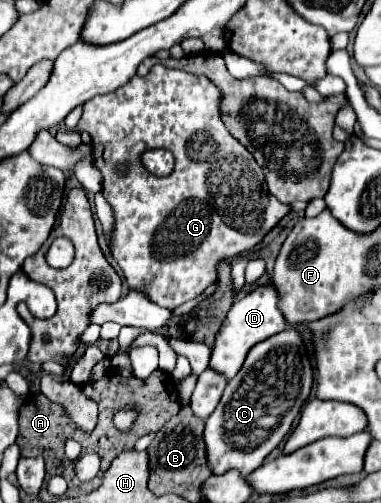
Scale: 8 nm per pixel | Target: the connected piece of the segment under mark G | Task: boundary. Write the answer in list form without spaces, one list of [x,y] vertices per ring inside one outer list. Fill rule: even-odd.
[[[154,65],[146,77],[138,77],[136,75],[136,77],[130,79],[130,83],[118,87],[116,91],[106,93],[106,95],[96,95],[96,97],[92,97],[90,101],[86,101],[82,105],[84,107],[84,113],[82,113],[82,119],[78,121],[78,129],[80,131],[88,131],[90,137],[92,137],[92,157],[94,157],[94,165],[104,175],[102,195],[110,203],[112,213],[114,213],[114,231],[112,231],[112,239],[110,239],[112,257],[116,259],[116,263],[124,271],[124,277],[126,277],[130,289],[142,291],[152,303],[156,303],[160,307],[166,307],[166,309],[176,309],[182,303],[198,297],[208,285],[216,282],[216,277],[218,277],[216,267],[218,267],[220,261],[224,261],[228,257],[236,257],[236,255],[240,255],[240,253],[256,247],[258,243],[262,243],[262,239],[278,225],[278,221],[292,211],[290,205],[284,205],[276,197],[270,197],[270,193],[266,193],[266,189],[262,189],[262,197],[258,197],[258,169],[262,169],[262,167],[254,161],[252,153],[246,147],[242,147],[240,141],[236,141],[228,133],[228,129],[224,127],[224,123],[220,119],[220,103],[222,103],[222,93],[220,93],[220,89],[208,77],[204,77],[204,75],[192,75],[192,73],[186,73],[182,69],[168,69],[164,65]],[[150,149],[168,149],[168,151],[172,151],[176,163],[174,163],[174,171],[168,177],[156,177],[156,175],[148,173],[142,167],[140,155],[144,151],[150,151]],[[116,163],[128,163],[130,165],[130,173],[126,177],[120,177],[116,173],[116,169],[114,169]],[[168,215],[170,215],[170,231],[158,231],[158,227],[166,221]]]

